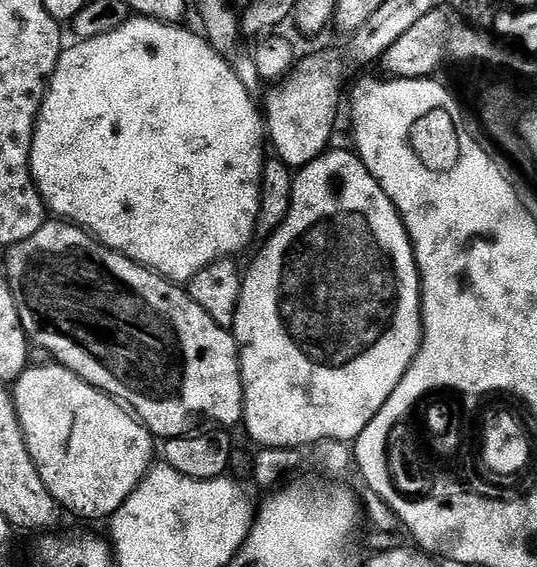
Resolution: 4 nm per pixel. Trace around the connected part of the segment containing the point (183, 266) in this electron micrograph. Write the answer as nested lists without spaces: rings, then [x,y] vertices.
[[[134,16],[124,26],[120,26],[120,30],[104,34],[104,38],[92,38],[71,45],[58,59],[54,77],[50,79],[50,87],[46,90],[38,115],[38,124],[34,128],[34,141],[30,151],[30,173],[47,209],[53,215],[54,212],[58,215],[55,217],[78,225],[104,246],[144,265],[165,280],[189,282],[196,274],[200,274],[200,270],[204,270],[204,266],[217,260],[237,257],[237,252],[244,251],[254,232],[259,231],[260,186],[264,163],[264,116],[259,105],[258,108],[254,105],[254,100],[246,89],[249,88],[247,81],[238,75],[230,61],[205,35],[197,36],[182,24],[156,22],[147,16]]]

